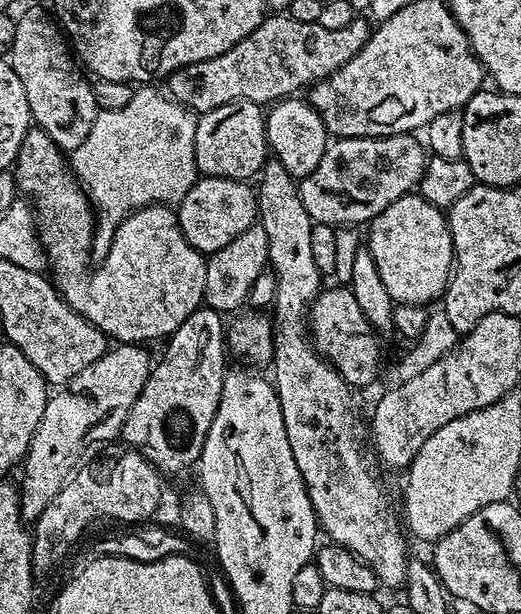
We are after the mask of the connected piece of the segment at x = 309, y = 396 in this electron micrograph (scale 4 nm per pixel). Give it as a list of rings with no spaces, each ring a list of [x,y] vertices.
[[[274,158],[268,159],[267,163],[263,166],[263,171],[259,173],[257,177],[257,199],[259,202],[259,215],[257,217],[258,227],[265,230],[265,238],[269,238],[269,266],[274,272],[277,278],[277,294],[275,295],[275,303],[273,305],[273,331],[275,333],[275,355],[273,357],[273,369],[275,368],[275,376],[273,375],[273,383],[275,386],[275,393],[279,395],[279,401],[281,402],[281,414],[283,415],[283,421],[285,422],[285,434],[289,438],[289,446],[293,450],[293,458],[297,458],[297,470],[301,470],[301,478],[305,482],[307,487],[307,493],[311,499],[311,505],[315,511],[315,519],[318,527],[327,531],[326,539],[328,541],[345,546],[349,550],[353,550],[355,556],[360,556],[362,560],[367,563],[373,570],[373,574],[378,578],[380,585],[385,589],[387,588],[399,588],[402,589],[407,582],[407,561],[409,559],[409,553],[405,548],[403,542],[404,533],[402,532],[398,517],[391,513],[391,508],[387,505],[387,496],[383,493],[383,488],[379,485],[377,477],[371,473],[371,468],[367,465],[367,456],[363,453],[363,442],[367,440],[367,428],[365,420],[359,417],[359,412],[355,409],[355,400],[353,395],[353,389],[351,385],[345,382],[343,375],[338,372],[328,360],[323,359],[320,356],[319,351],[315,349],[314,343],[309,335],[309,313],[311,310],[311,304],[314,302],[315,297],[319,295],[321,291],[321,275],[315,262],[313,262],[312,255],[312,239],[310,237],[311,228],[313,225],[312,218],[305,210],[305,202],[301,202],[301,194],[299,193],[299,186],[296,177],[289,174],[289,170],[285,170],[285,166],[281,166],[281,162]]]

